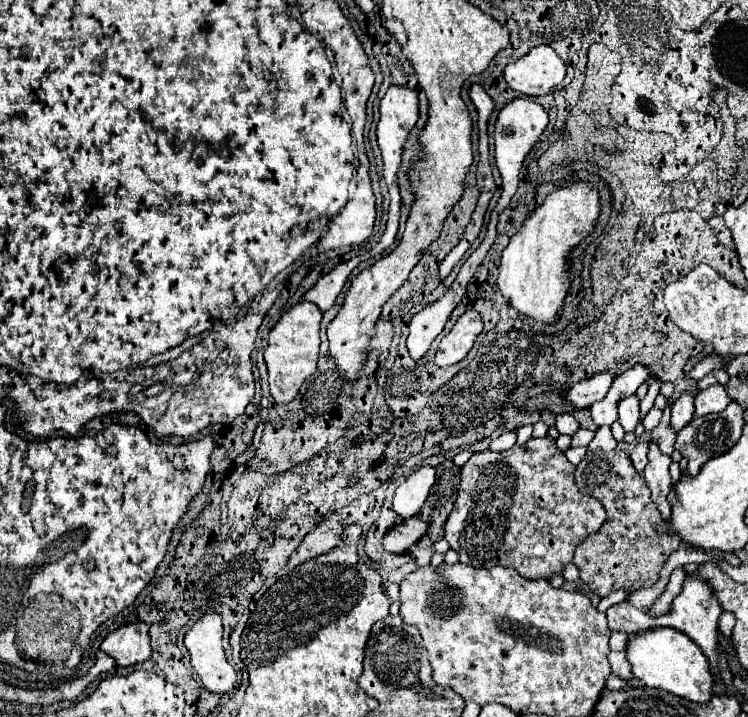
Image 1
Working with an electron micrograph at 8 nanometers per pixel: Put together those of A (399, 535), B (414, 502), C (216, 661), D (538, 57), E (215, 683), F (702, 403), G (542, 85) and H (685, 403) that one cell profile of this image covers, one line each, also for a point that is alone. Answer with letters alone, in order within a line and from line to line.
A
B
C E
D G
F
H

